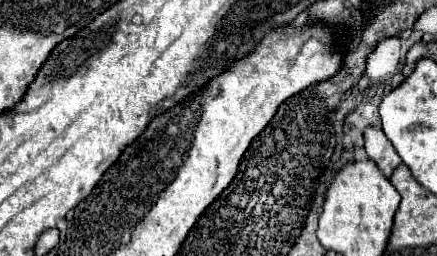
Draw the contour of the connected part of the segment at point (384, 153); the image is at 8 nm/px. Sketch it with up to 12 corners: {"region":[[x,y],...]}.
{"region":[[382,128],[364,130],[364,150],[390,176],[402,162]]}

